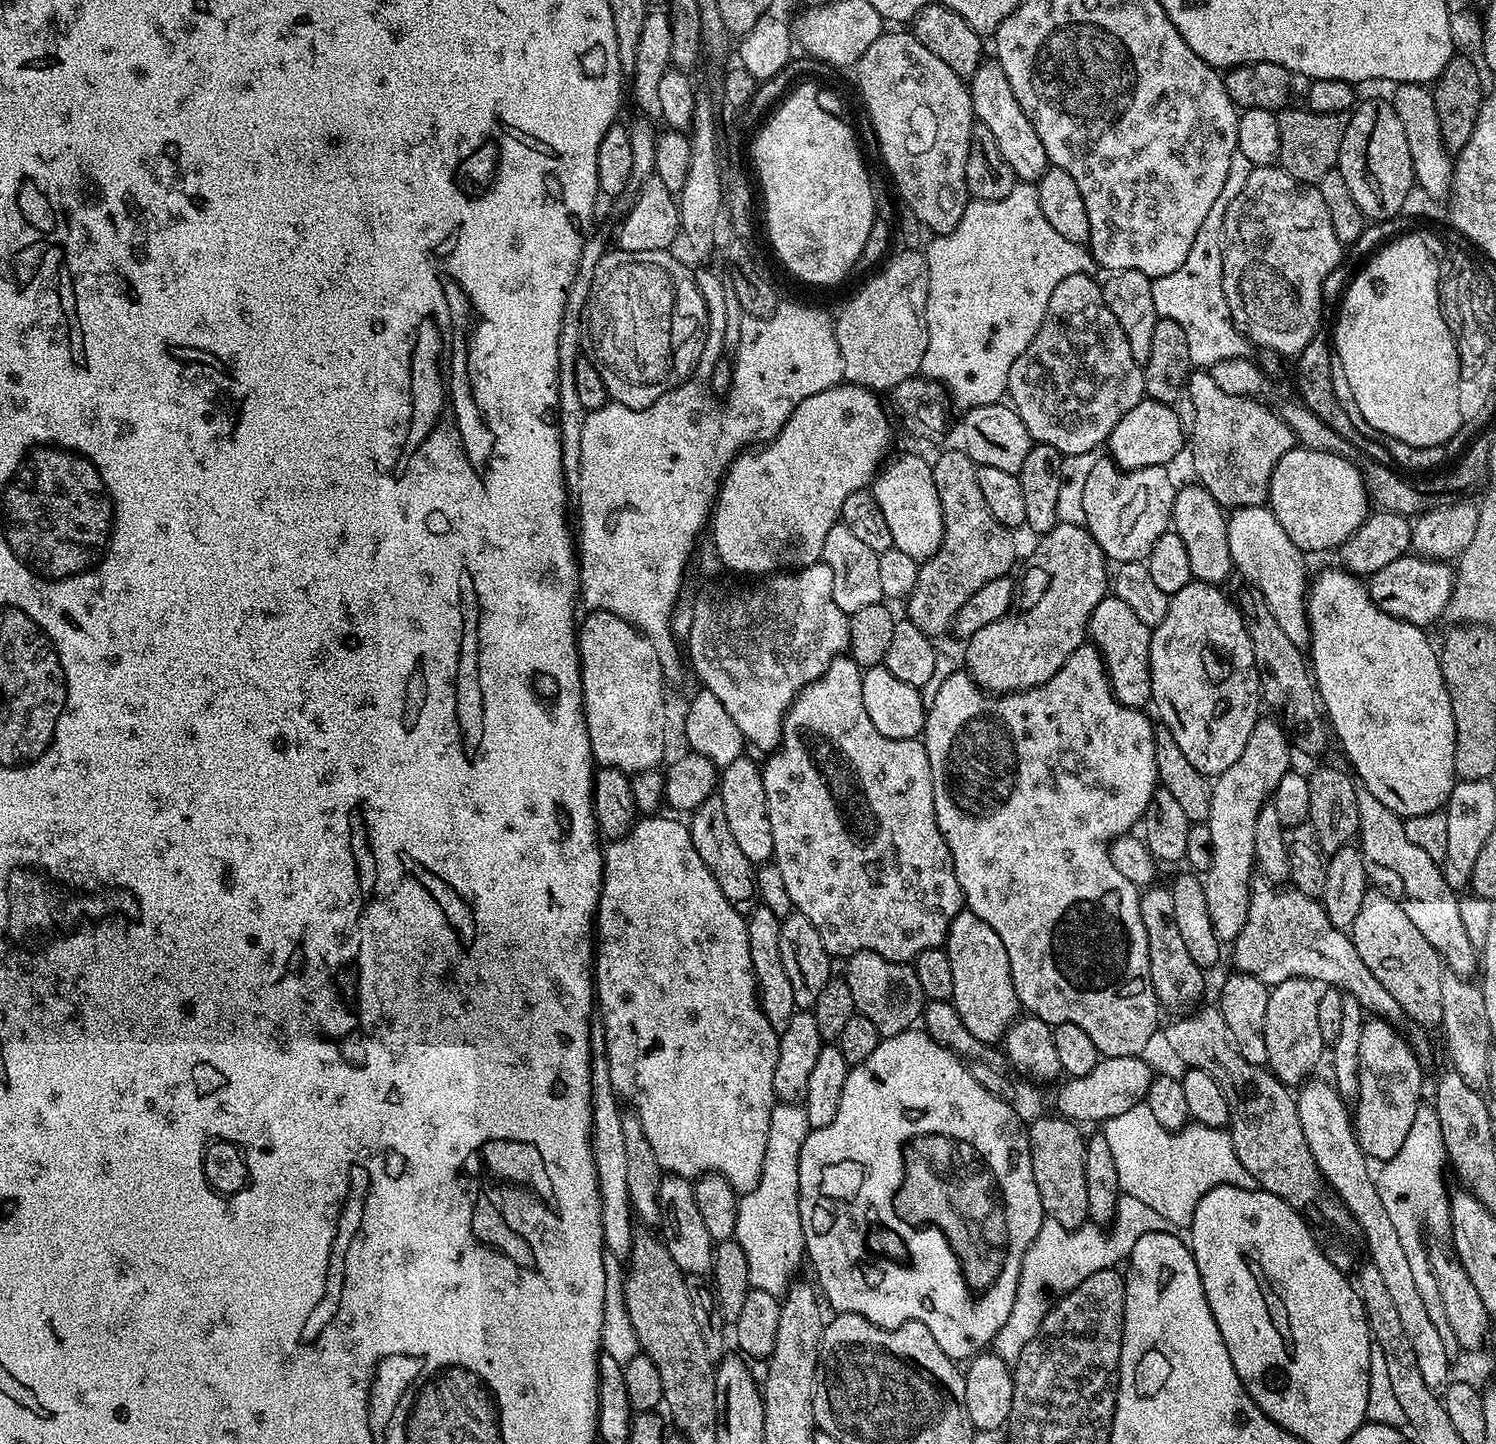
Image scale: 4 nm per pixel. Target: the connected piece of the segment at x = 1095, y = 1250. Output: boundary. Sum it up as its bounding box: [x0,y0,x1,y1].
[1003,1195,1177,1346]

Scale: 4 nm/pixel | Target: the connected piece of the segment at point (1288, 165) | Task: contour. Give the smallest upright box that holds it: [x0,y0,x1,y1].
[1277,106,1348,185]

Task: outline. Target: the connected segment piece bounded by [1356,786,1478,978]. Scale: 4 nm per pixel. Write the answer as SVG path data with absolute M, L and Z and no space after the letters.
M1363 786L1357 787L1356 797L1360 819L1358 847L1364 856L1367 879L1406 910L1410 922L1418 926L1426 942L1436 948L1451 971L1458 976L1471 977L1471 972L1478 968L1478 949L1472 945L1462 926L1460 901L1446 882L1441 865L1434 863L1424 851L1414 846L1414 842L1410 842L1410 838L1406 838L1404 820L1390 810L1390 806L1382 806L1382 802Z

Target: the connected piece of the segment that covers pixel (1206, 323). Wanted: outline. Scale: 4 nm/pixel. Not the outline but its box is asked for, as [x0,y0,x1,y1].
[1152,151,1255,368]

